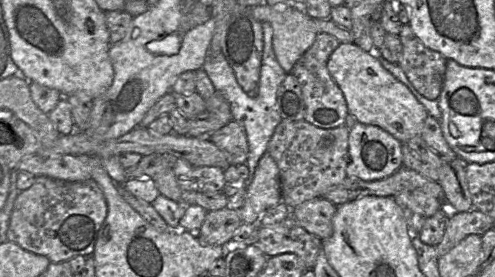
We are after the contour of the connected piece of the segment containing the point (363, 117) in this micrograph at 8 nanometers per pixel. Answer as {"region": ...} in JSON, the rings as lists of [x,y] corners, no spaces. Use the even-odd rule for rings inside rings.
{"region":[[[341,42],[331,53],[327,68],[345,97],[348,113],[353,115],[357,122],[378,126],[400,142],[406,142],[417,135],[421,135],[424,121],[429,115],[428,112],[409,88],[382,66],[375,56],[375,52],[374,54],[366,52],[353,42]]]}

